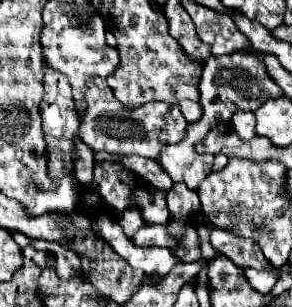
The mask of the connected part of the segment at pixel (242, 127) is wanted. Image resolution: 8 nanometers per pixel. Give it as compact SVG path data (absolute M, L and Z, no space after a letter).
M239 111L239 115L235 115L235 119L231 119L231 125L241 139L253 139L257 135L255 133L255 113Z

